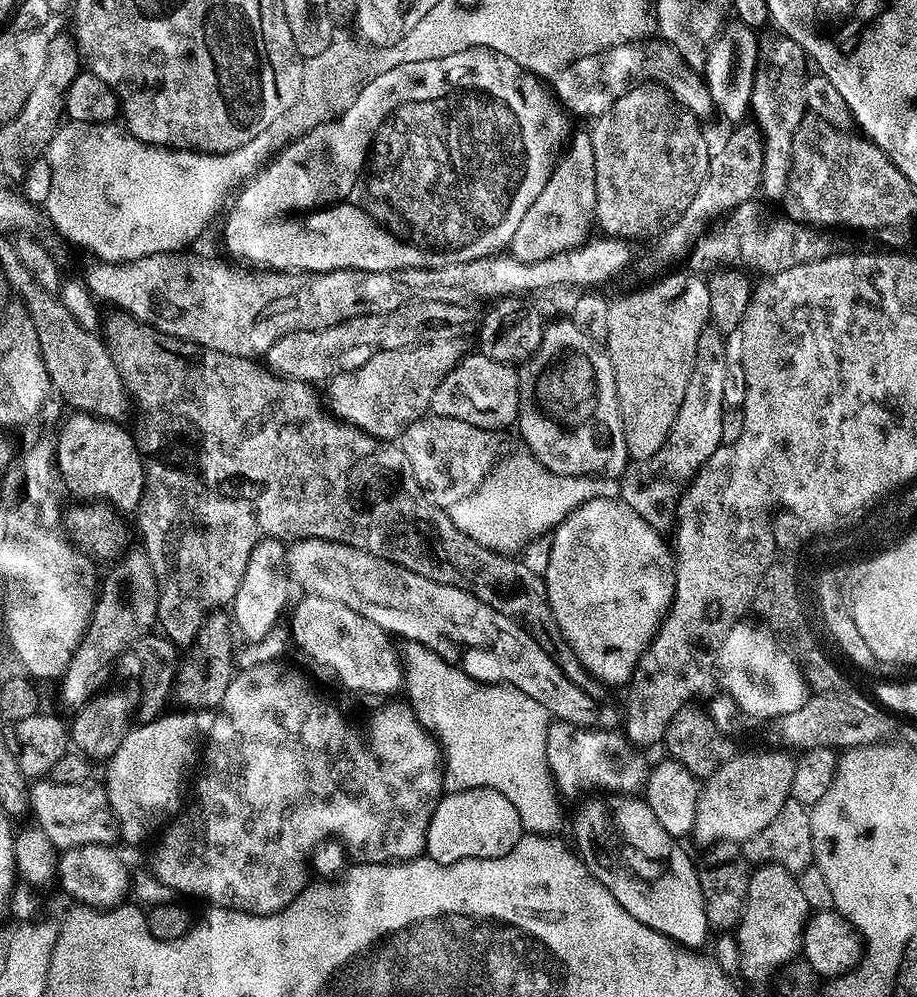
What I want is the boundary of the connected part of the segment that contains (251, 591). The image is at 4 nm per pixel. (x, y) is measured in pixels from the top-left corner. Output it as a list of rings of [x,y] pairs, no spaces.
[[[261,537],[257,546],[251,551],[250,561],[246,566],[246,572],[242,576],[242,583],[238,586],[238,593],[230,605],[230,615],[233,619],[235,633],[245,639],[245,643],[256,643],[268,636],[276,627],[276,622],[281,616],[289,598],[292,581],[286,568],[287,545],[276,537]]]

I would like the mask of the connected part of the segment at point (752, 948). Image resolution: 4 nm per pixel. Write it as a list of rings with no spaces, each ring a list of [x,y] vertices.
[[[762,864],[753,867],[748,878],[748,893],[744,909],[734,929],[737,948],[741,954],[739,975],[745,976],[748,980],[760,980],[763,976],[768,978],[781,965],[793,959],[801,951],[804,925],[808,923],[809,915],[810,909],[806,906],[806,898],[802,890],[798,890],[798,882],[793,872],[777,864]]]

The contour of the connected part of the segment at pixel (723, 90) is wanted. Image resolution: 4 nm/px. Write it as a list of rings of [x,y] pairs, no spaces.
[[[739,22],[729,23],[703,69],[702,78],[712,99],[713,109],[717,113],[721,112],[732,126],[739,126],[749,119],[754,94],[754,70],[758,62],[759,49],[760,40],[753,29]]]

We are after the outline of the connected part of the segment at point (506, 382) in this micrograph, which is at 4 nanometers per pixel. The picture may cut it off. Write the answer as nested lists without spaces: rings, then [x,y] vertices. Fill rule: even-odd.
[[[468,354],[449,370],[446,378],[442,378],[438,390],[434,390],[430,412],[446,420],[470,422],[470,426],[505,430],[517,423],[519,405],[519,371],[511,364],[494,362],[479,354]]]

